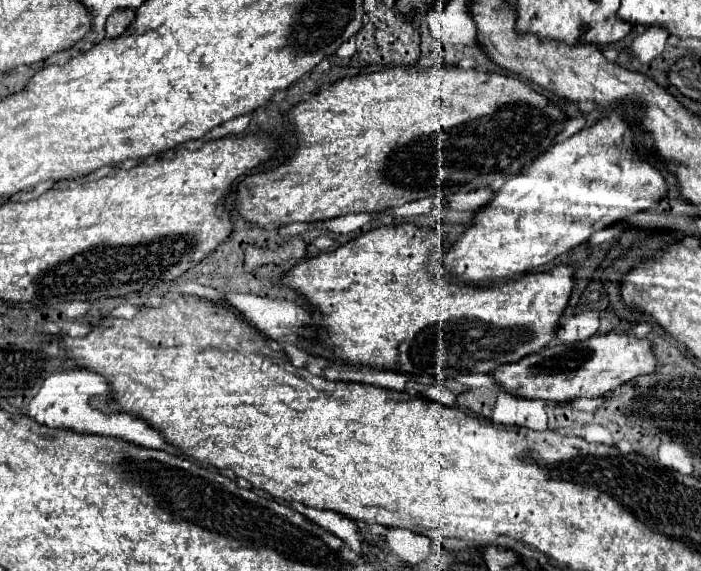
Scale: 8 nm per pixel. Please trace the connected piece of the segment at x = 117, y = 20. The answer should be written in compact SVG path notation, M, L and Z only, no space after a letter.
M117 9L107 17L107 37L119 37L135 19L135 9Z

